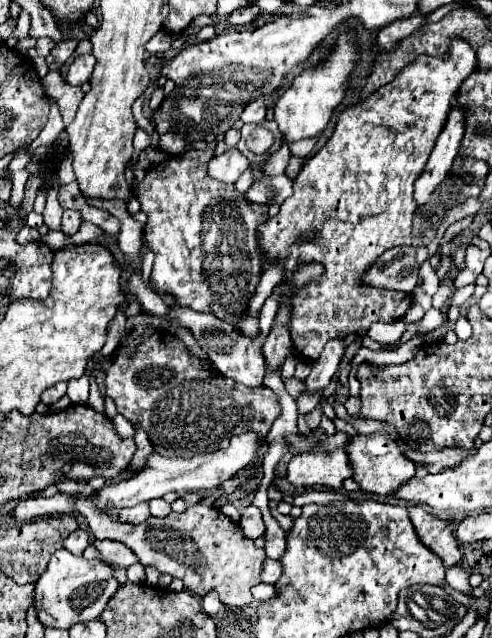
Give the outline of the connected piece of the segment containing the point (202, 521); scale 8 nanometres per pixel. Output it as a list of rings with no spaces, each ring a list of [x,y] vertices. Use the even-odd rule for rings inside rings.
[[[60,480],[54,484],[58,492],[72,496],[76,512],[80,512],[98,540],[118,540],[140,558],[140,564],[152,564],[160,572],[180,578],[190,594],[204,598],[210,590],[216,590],[220,602],[230,608],[246,608],[252,602],[250,588],[260,584],[262,564],[266,552],[256,548],[252,540],[242,538],[242,530],[236,522],[228,520],[218,508],[212,506],[212,498],[204,498],[200,504],[190,504],[184,514],[170,514],[166,518],[148,518],[146,524],[130,526],[118,522],[112,514],[104,512],[90,498],[96,490],[90,484],[80,484],[78,480]]]

